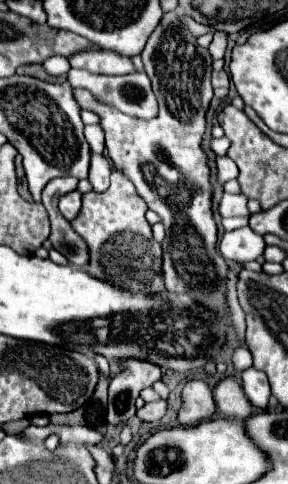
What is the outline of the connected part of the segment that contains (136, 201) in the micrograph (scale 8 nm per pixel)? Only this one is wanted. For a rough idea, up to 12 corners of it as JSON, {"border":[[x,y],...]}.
{"border":[[121,168],[83,194],[71,226],[83,270],[135,294],[165,294],[161,244]]}

